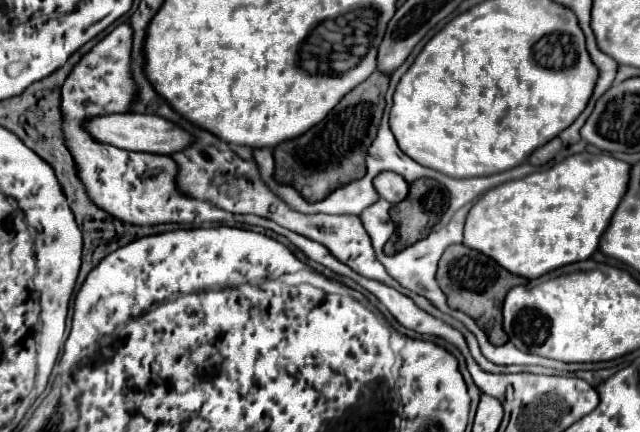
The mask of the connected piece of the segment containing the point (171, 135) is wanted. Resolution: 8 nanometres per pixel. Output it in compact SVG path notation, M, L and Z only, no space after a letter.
M105 114L105 116L95 116L83 122L85 132L95 140L103 142L121 150L133 150L133 152L149 152L149 154L173 154L177 150L183 150L185 146L191 144L191 136L177 128L175 124L167 122L161 116L149 116L149 114Z

